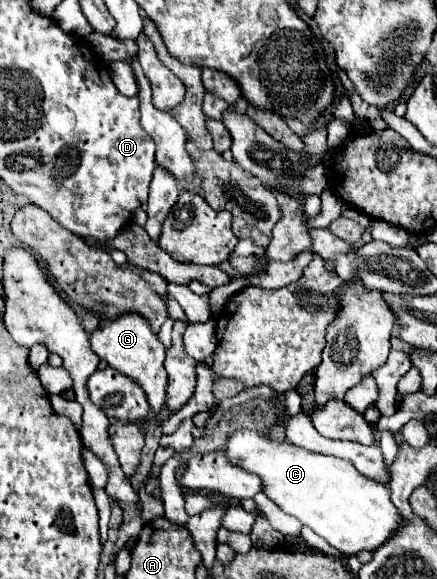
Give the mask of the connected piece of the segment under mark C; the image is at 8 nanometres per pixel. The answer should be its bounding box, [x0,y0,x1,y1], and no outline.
[225,429,403,555]

